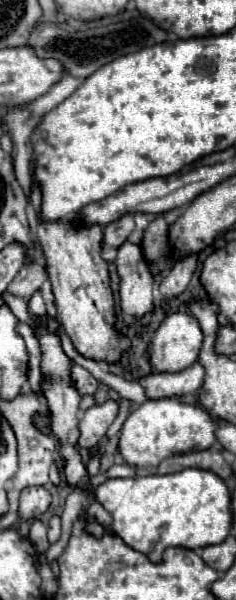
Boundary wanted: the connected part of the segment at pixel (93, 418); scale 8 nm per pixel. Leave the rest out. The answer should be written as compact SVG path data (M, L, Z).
M107 400L103 404L95 404L89 410L85 410L81 422L79 422L79 448L93 448L107 432L111 422L119 414L119 402Z

